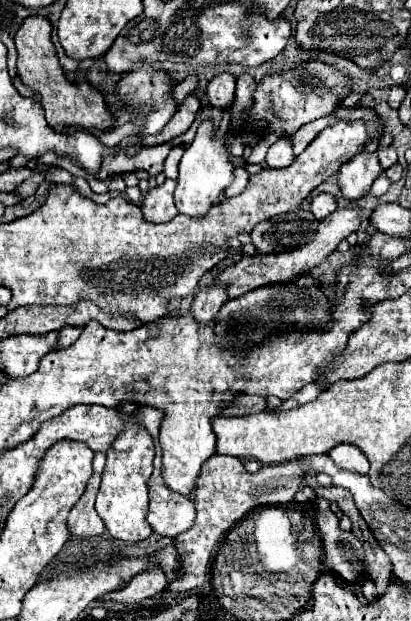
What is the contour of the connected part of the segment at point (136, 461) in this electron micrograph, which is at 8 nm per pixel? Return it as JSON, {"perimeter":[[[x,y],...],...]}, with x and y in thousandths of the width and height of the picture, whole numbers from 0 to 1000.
{"perimeter":[[[292,647],[282,660],[302,670],[302,689],[263,721],[258,734],[258,754],[248,763],[243,789],[234,799],[234,824],[253,837],[258,853],[268,857],[273,866],[302,870],[302,873],[341,873],[355,870],[370,860],[365,844],[355,841],[360,828],[360,770],[370,763],[370,738],[375,738],[375,712],[360,692],[350,686],[326,683],[316,670],[336,660],[341,654],[326,647]]]}

